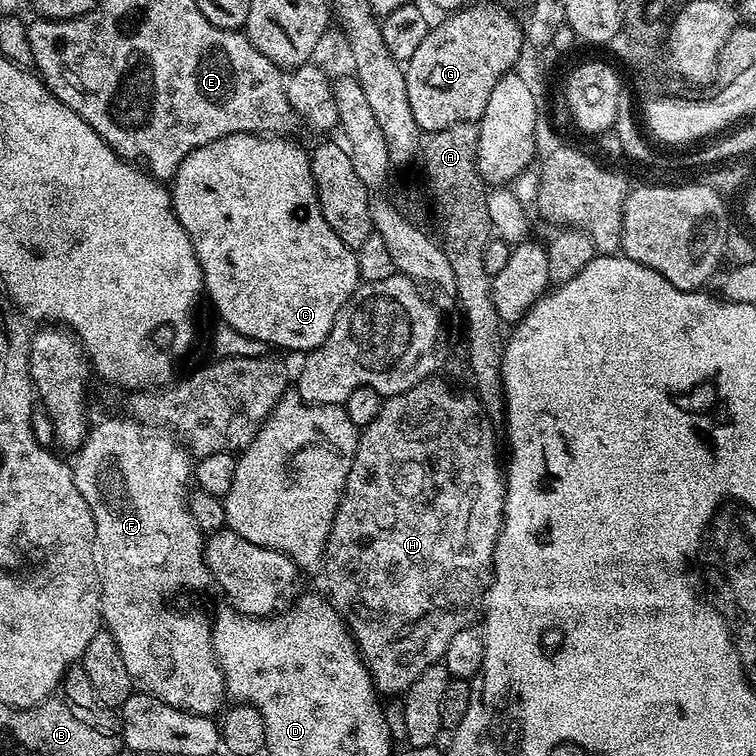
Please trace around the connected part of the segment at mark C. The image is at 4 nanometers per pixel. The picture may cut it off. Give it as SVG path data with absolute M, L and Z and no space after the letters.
M239 132L230 134L226 138L218 138L206 146L194 149L186 157L178 166L176 175L170 184L170 191L172 208L176 212L178 222L182 222L182 226L194 246L200 269L204 275L207 299L212 299L217 314L221 316L219 319L233 327L238 333L260 340L265 346L273 344L276 348L289 348L292 352L307 354L326 341L335 319L338 318L340 308L354 294L362 281L358 274L355 251L347 248L342 242L342 238L338 238L338 234L334 234L334 230L330 230L330 222L326 222L326 218L322 218L322 206L318 202L318 194L314 186L314 174L309 153L303 152L294 141L288 139L292 138L250 132Z

